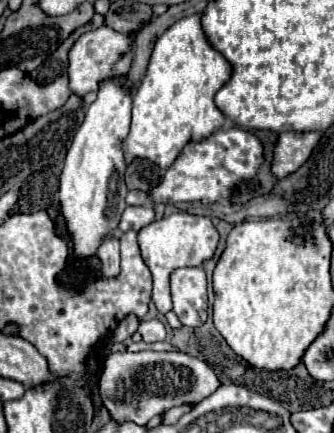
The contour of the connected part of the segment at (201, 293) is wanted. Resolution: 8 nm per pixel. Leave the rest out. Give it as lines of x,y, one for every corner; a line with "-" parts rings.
181,268
171,274
173,312
185,326
201,326
207,320
207,280
205,270

